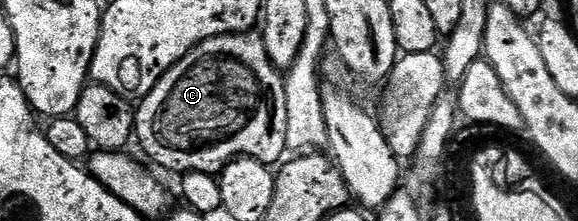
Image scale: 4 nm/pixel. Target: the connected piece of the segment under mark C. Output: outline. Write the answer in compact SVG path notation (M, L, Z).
M261 33L209 38L162 75L156 88L137 103L136 142L156 165L178 170L179 175L204 172L218 176L235 158L281 163L288 136L285 87L283 71L270 62Z

